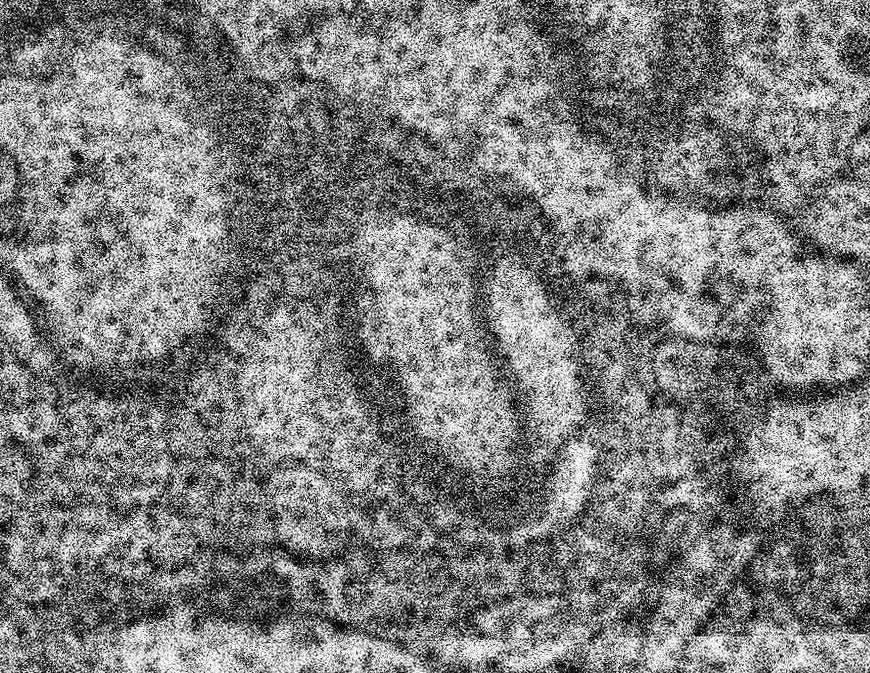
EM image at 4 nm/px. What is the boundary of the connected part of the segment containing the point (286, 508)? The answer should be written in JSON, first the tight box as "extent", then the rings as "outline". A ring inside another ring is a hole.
{"extent":[266,462,350,560],"outline":[[[284,462],[273,468],[276,469],[266,479],[266,487],[279,547],[309,560],[339,557],[350,540],[349,501],[344,500],[345,493],[330,478],[318,474],[318,470],[310,470],[310,466]]]}

